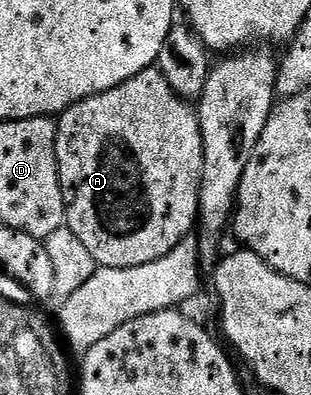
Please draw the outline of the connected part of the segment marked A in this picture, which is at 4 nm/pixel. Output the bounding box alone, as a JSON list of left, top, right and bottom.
[55,66,203,269]

